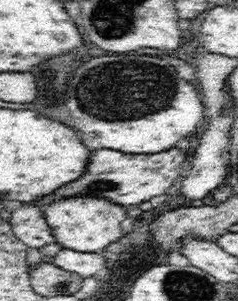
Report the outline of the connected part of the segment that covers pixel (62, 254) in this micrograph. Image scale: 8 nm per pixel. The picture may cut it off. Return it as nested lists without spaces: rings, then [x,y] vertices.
[[[63,247],[50,261],[56,267],[76,273],[83,279],[108,272],[102,252],[84,253]]]

